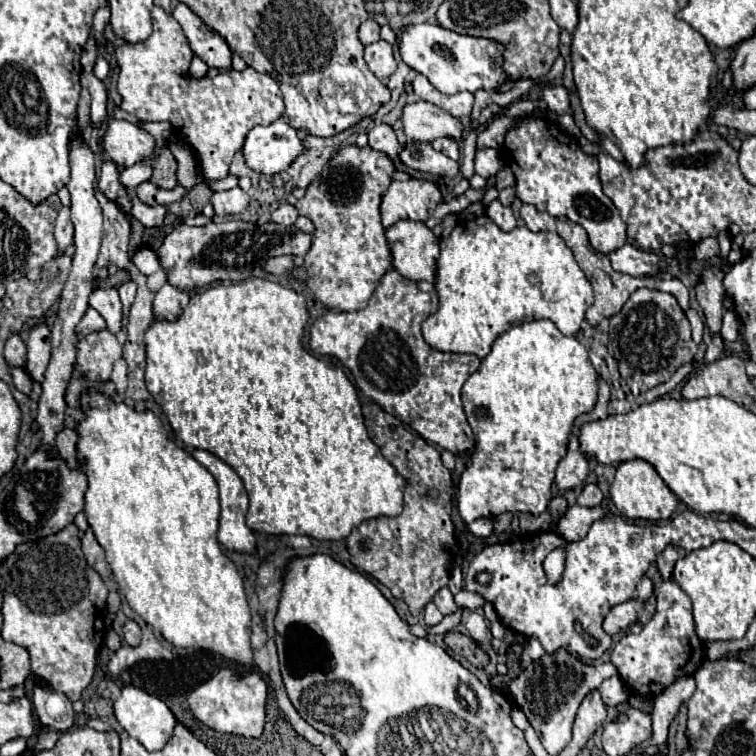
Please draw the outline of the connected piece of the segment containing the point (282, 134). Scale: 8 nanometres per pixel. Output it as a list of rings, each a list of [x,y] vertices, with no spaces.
[[[278,118],[272,126],[256,126],[244,142],[246,164],[260,174],[280,174],[294,158],[306,150],[304,140],[286,120]]]

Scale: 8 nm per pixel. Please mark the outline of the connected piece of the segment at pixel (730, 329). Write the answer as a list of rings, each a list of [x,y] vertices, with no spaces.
[[[724,312],[724,324],[722,324],[722,338],[724,340],[738,340],[738,330],[740,330],[740,320],[732,312]]]

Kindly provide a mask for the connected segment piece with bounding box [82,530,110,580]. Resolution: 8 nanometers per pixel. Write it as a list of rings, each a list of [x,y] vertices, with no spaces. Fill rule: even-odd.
[[[88,530],[88,532],[84,534],[84,538],[82,538],[82,552],[84,552],[84,556],[86,556],[88,566],[94,568],[94,570],[102,576],[102,580],[108,580],[108,578],[110,578],[110,566],[108,566],[108,562],[104,560],[104,550],[102,550],[102,546],[98,544],[98,540],[94,538],[92,530]]]

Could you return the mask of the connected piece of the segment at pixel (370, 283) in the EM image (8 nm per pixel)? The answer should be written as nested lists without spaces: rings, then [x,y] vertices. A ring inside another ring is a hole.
[[[346,146],[312,180],[306,196],[296,202],[296,210],[314,222],[314,246],[304,256],[308,270],[308,288],[330,310],[362,310],[376,284],[392,268],[392,256],[380,224],[380,198],[392,182],[392,160],[372,148]],[[330,176],[336,176],[330,178]],[[338,230],[338,240],[334,240]],[[324,236],[324,238],[318,238]]]

